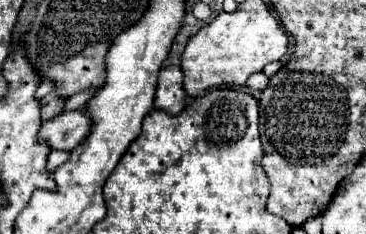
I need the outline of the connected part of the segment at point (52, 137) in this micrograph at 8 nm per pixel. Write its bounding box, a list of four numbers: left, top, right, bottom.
[42,110,92,150]

